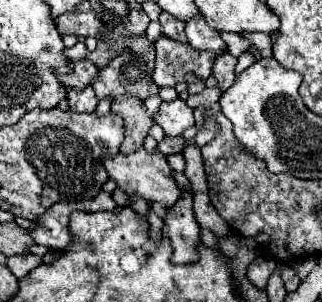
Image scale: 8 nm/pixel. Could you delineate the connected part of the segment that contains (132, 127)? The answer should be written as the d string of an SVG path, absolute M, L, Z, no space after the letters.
M120 96L112 100L112 112L124 120L124 142L120 146L122 154L132 154L132 150L142 148L144 138L148 136L152 118L146 114L142 100L134 96Z

